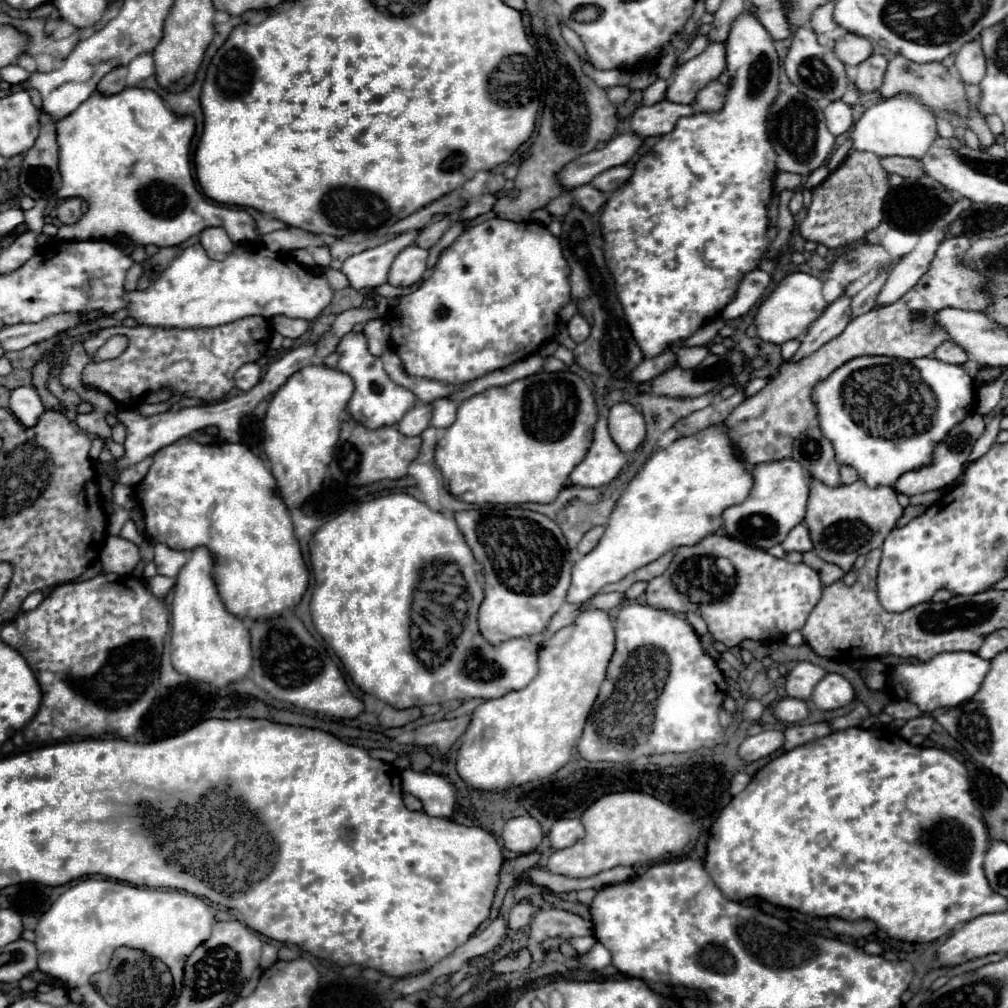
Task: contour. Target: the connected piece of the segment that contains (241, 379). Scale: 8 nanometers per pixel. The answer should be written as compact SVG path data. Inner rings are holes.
M252 362L252 364L244 364L238 372L236 372L236 386L240 388L240 390L244 390L244 392L248 392L248 390L252 390L258 382L260 382L260 378L262 378L262 370L260 370L260 366L256 364L256 362Z

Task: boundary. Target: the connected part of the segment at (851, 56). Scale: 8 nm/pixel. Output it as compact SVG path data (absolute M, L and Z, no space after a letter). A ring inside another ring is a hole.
M846 32L840 40L834 44L834 54L846 64L846 66L856 66L864 62L872 54L872 42L864 36Z

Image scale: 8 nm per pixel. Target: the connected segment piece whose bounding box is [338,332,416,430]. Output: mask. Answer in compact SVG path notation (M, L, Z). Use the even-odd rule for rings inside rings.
M354 332L346 334L338 344L338 352L340 352L338 368L348 372L356 384L356 390L348 402L348 412L356 420L360 420L360 424L364 424L370 430L380 428L380 426L394 426L416 404L416 396L412 396L412 392L408 392L406 388L394 384L388 378L388 374L384 372L380 358L376 358L368 352L364 334L354 334Z

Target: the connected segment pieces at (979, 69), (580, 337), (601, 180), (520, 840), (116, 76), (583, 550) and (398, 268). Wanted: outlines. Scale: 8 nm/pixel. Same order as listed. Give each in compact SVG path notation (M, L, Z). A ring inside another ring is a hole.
M972 40L960 48L956 54L956 68L960 70L964 84L980 84L986 74L986 58L978 40Z
M576 314L576 316L572 316L572 320L568 322L568 332L570 332L570 338L572 338L574 342L584 342L584 340L590 336L592 326L590 326L590 322L588 322L582 314Z
M616 166L616 168L610 168L608 172L602 172L600 176L596 176L596 180L592 180L592 184L602 190L602 192L614 192L618 190L628 178L632 176L632 168L630 166Z
M528 814L510 818L504 824L502 840L510 852L516 852L516 854L534 852L538 844L542 842L542 838L544 838L544 832L542 832L540 822Z
M120 66L120 68L114 68L112 72L108 72L108 76L104 76L98 84L98 94L104 94L104 96L112 96L112 94L118 94L126 88L126 74L128 74L128 68L126 66Z
M596 526L596 528L588 530L588 532L584 534L584 538L580 540L580 544L578 544L578 552L584 556L584 554L588 554L592 548L596 548L596 544L598 544L600 538L602 538L602 534L604 534L604 526Z
M408 246L404 248L396 260L390 266L388 272L388 284L392 286L402 286L408 288L414 282L418 282L424 272L426 272L426 260L428 260L428 250L420 246Z

